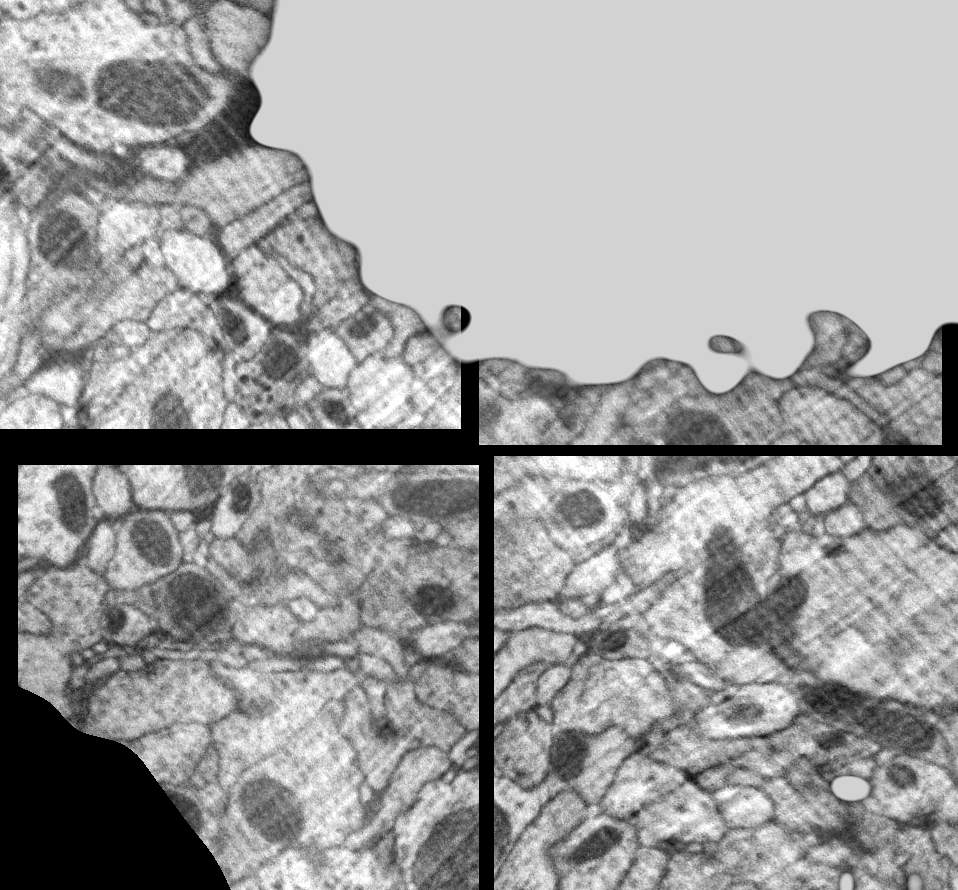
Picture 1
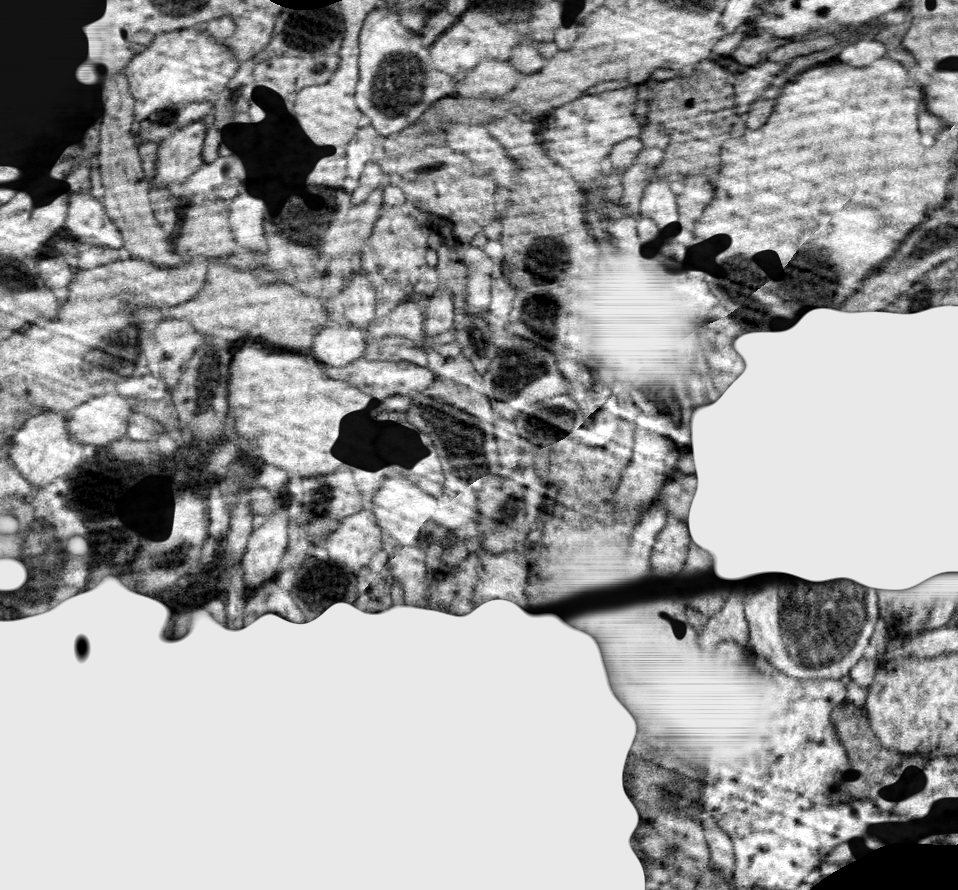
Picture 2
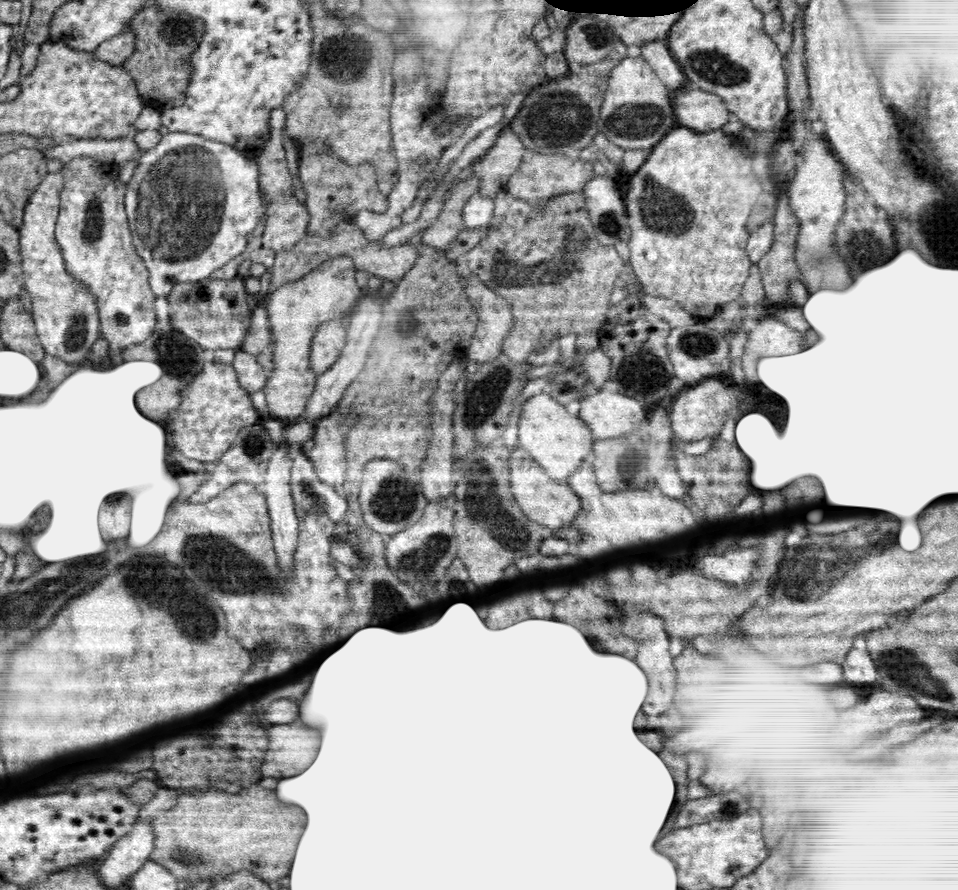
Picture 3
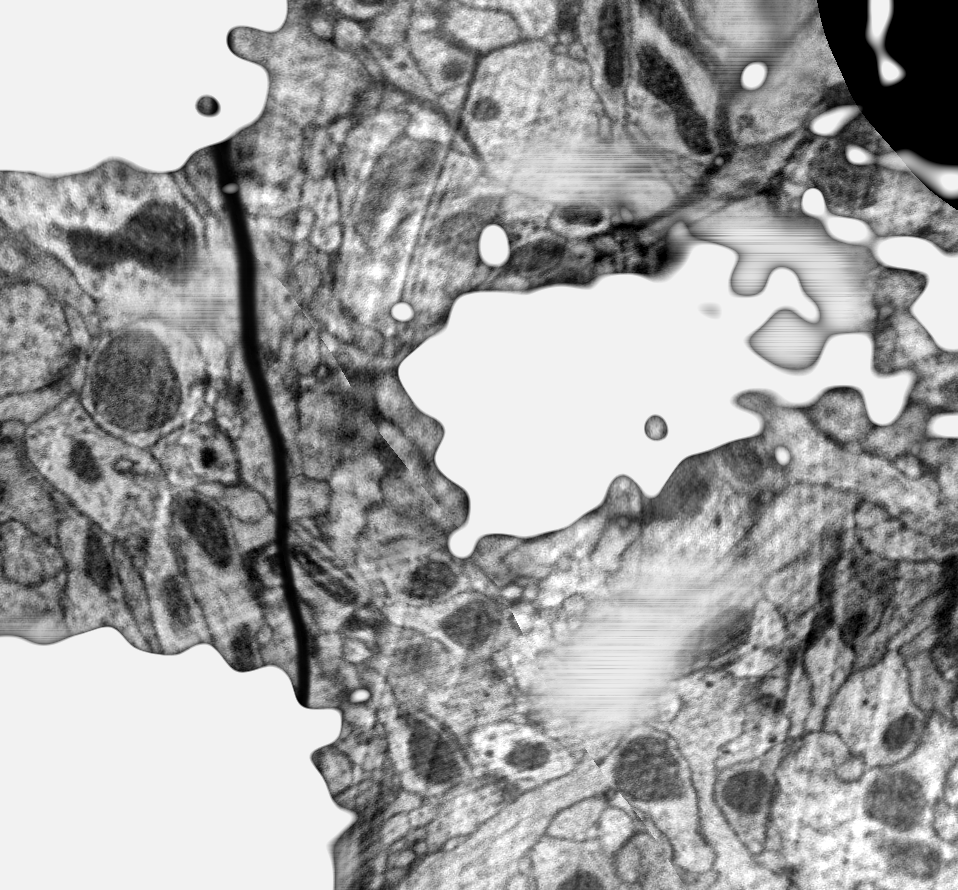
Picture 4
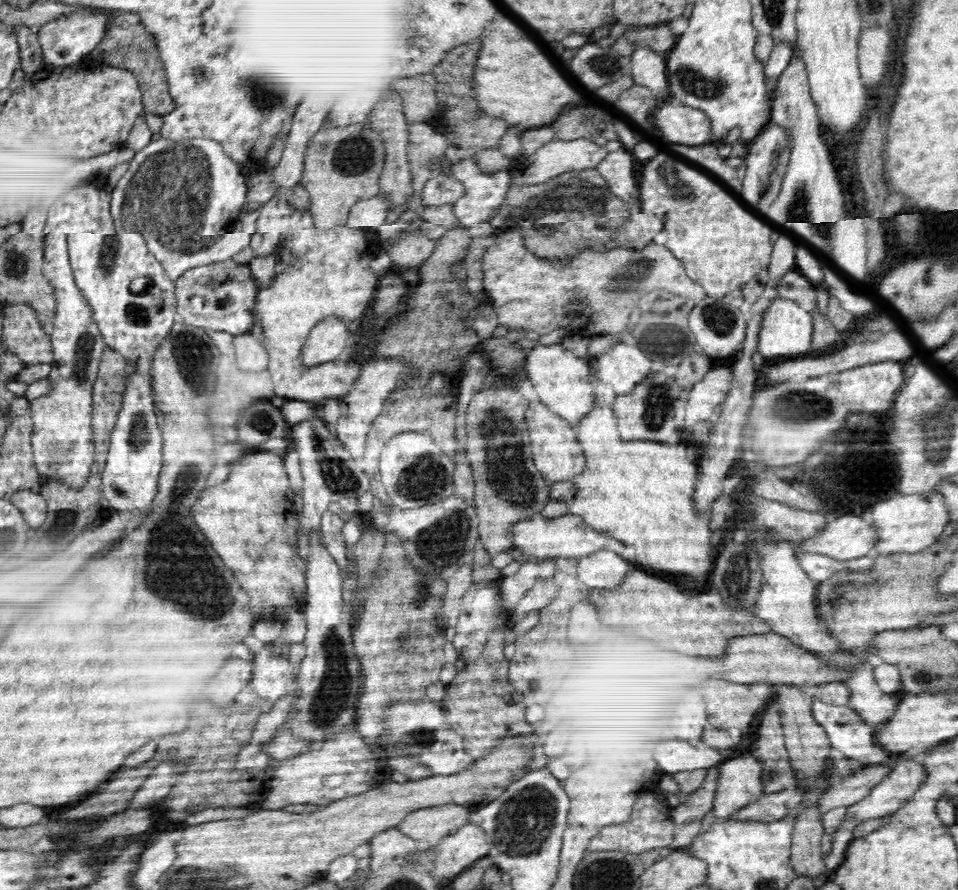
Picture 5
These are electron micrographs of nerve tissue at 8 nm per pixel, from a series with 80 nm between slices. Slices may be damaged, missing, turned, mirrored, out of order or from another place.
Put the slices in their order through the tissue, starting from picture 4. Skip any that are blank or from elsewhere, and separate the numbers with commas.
4, 5, 2, 3, 1

